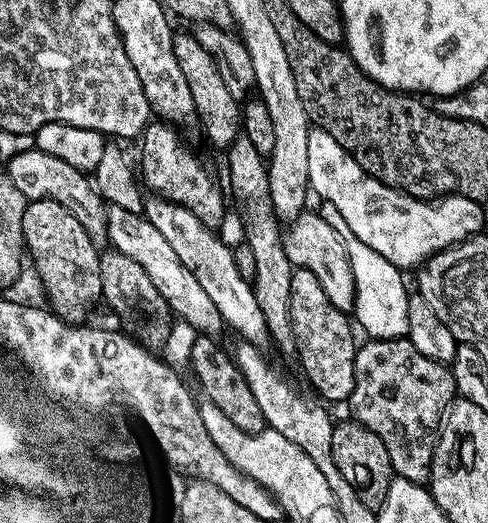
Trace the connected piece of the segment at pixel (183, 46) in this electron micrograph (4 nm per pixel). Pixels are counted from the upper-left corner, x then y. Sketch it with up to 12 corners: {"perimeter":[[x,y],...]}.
{"perimeter":[[191,31],[173,35],[195,119],[216,148],[242,132],[242,104]]}

